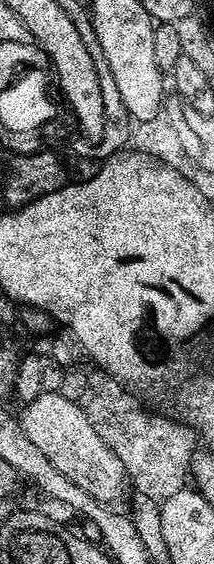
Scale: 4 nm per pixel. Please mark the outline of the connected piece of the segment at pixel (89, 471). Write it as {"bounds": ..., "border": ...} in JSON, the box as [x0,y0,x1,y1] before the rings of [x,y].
{"bounds":[20,389,126,505],"border":[[[46,389],[22,409],[20,422],[24,433],[48,457],[56,471],[105,505],[113,504],[113,499],[126,499],[122,489],[125,466],[120,457],[109,453],[109,445],[96,433],[79,402],[68,401],[57,389]]]}

